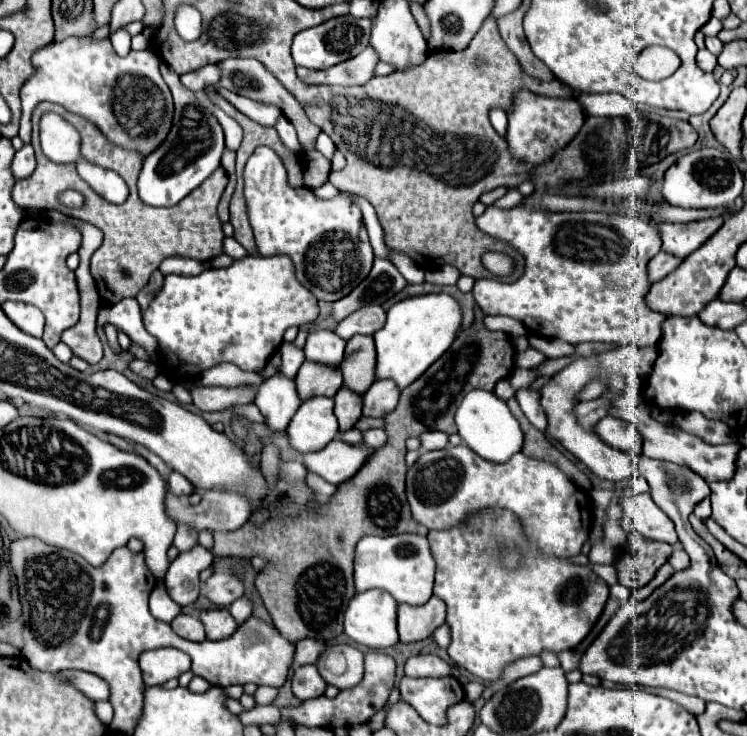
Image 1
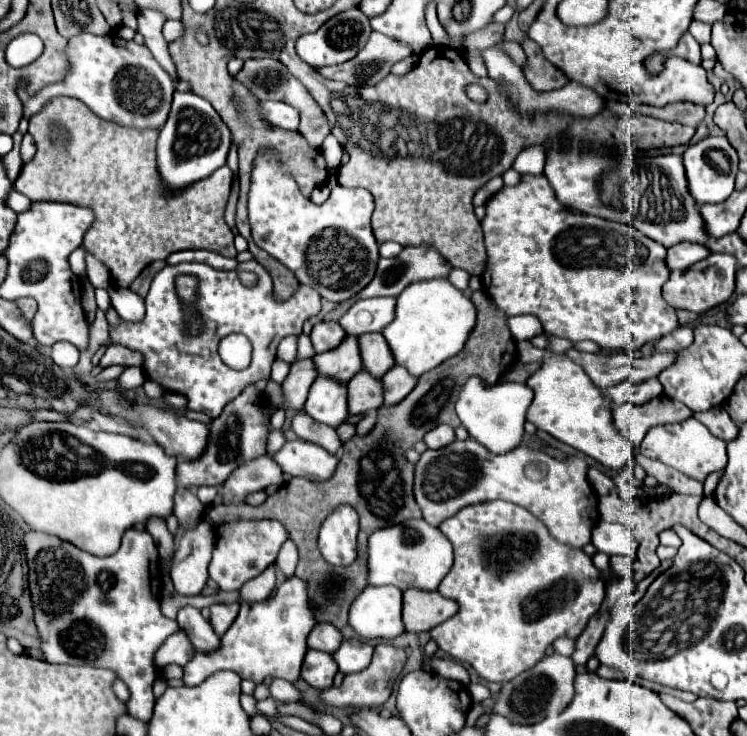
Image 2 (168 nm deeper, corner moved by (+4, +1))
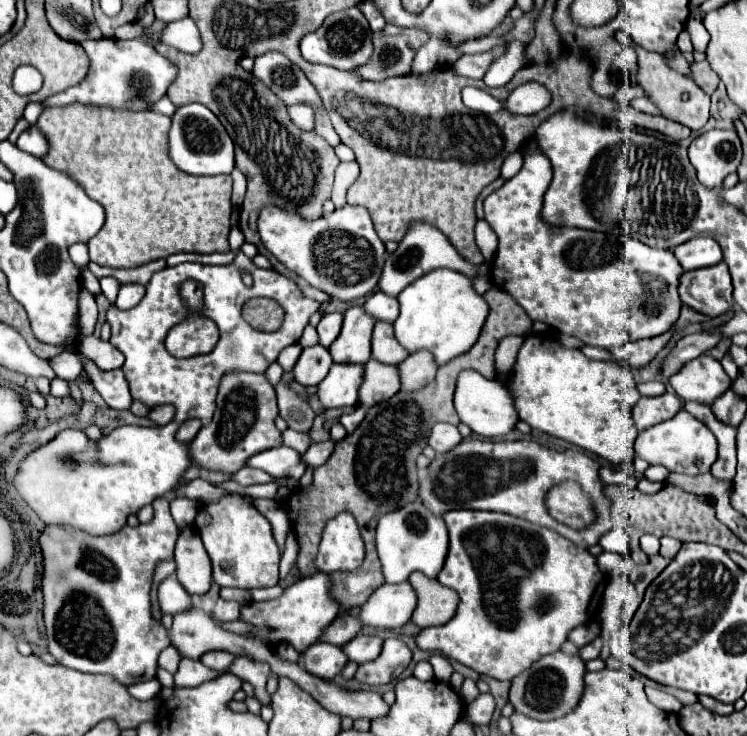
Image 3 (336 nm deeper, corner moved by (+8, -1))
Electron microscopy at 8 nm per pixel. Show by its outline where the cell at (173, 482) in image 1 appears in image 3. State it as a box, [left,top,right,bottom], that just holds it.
[190,372,282,474]

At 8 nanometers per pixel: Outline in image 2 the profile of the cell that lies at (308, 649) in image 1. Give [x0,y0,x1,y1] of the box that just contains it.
[306,624,342,654]

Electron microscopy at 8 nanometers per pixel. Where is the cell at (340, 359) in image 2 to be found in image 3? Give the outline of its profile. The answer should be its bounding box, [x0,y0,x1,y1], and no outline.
[330,306,374,364]

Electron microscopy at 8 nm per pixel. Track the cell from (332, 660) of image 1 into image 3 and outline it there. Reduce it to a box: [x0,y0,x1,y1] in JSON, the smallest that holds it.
[344,634,382,664]

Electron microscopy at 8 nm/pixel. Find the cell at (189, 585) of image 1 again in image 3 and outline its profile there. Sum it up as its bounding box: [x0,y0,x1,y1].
[176,528,212,594]

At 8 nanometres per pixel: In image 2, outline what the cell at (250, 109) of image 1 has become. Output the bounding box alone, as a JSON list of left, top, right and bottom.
[258,100,300,130]

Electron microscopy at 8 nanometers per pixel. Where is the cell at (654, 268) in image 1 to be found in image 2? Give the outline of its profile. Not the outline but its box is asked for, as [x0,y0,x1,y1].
[664,242,710,270]

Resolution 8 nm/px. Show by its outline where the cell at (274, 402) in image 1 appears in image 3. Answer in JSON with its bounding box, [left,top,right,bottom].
[292,344,332,386]

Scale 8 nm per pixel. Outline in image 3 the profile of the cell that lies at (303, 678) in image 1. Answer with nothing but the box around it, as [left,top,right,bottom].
[302,642,348,680]

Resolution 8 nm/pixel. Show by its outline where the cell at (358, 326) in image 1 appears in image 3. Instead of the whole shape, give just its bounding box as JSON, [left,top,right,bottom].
[364,292,400,322]

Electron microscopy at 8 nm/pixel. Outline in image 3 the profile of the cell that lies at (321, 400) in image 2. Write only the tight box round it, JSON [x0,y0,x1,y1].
[318,364,364,408]

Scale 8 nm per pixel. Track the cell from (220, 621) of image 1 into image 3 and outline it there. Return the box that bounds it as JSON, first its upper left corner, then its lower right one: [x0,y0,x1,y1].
[214,600,240,622]

